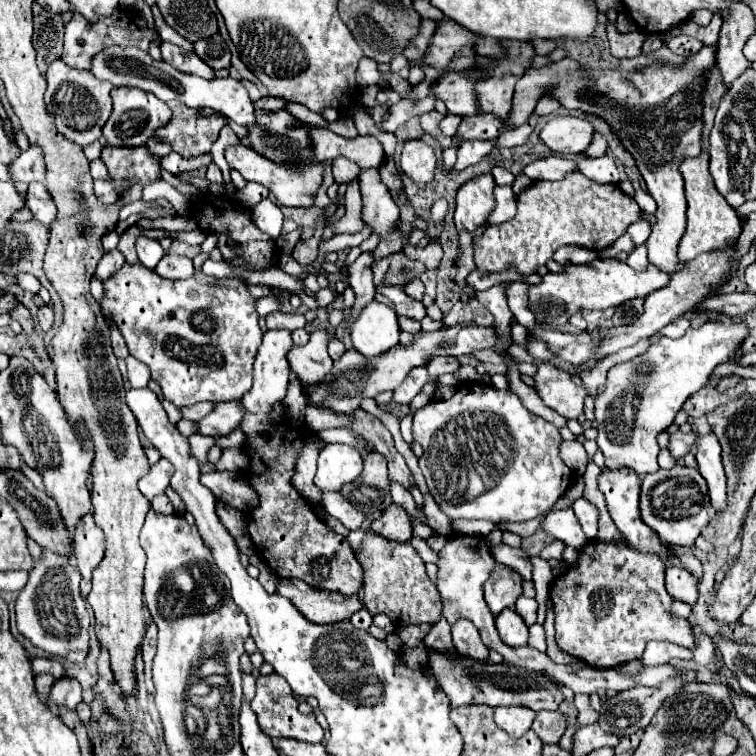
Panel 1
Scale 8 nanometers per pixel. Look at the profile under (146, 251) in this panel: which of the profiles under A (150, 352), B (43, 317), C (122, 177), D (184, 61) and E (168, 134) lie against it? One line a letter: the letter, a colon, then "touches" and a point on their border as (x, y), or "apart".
A: touches (145, 266)
B: apart
C: apart
D: apart
E: apart

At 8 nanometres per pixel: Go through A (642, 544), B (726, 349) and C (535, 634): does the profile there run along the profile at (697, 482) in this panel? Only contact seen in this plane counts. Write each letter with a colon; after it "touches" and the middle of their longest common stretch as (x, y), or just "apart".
A: touches (644, 521)
B: touches (650, 472)
C: apart

